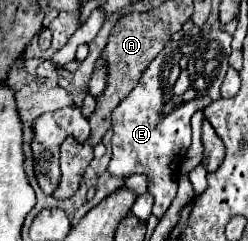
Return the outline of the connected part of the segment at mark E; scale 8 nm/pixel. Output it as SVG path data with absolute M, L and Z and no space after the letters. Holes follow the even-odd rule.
M211 28L205 34L185 34L179 42L169 42L161 54L149 64L149 68L143 72L139 84L131 90L131 94L113 110L111 116L111 128L113 128L113 158L109 162L109 172L119 178L127 178L131 174L145 174L149 178L149 192L155 198L155 210L153 216L161 218L165 210L169 208L171 200L177 194L177 170L179 160L185 158L189 146L191 146L191 116L197 110L203 110L211 104L211 100L219 100L219 86L225 78L225 72L229 68L229 54L231 54L231 34L225 34L217 28ZM187 70L187 92L177 92L175 84L179 74Z

